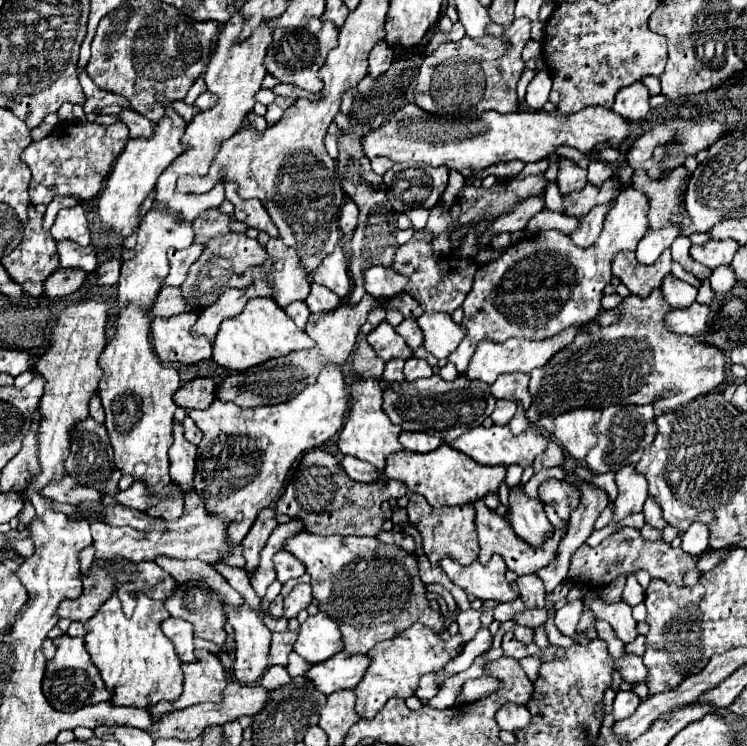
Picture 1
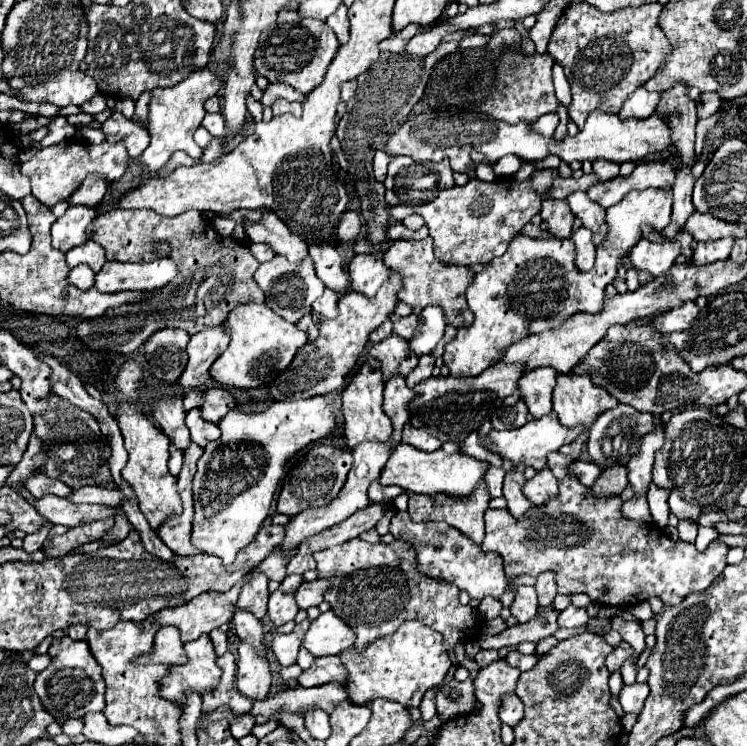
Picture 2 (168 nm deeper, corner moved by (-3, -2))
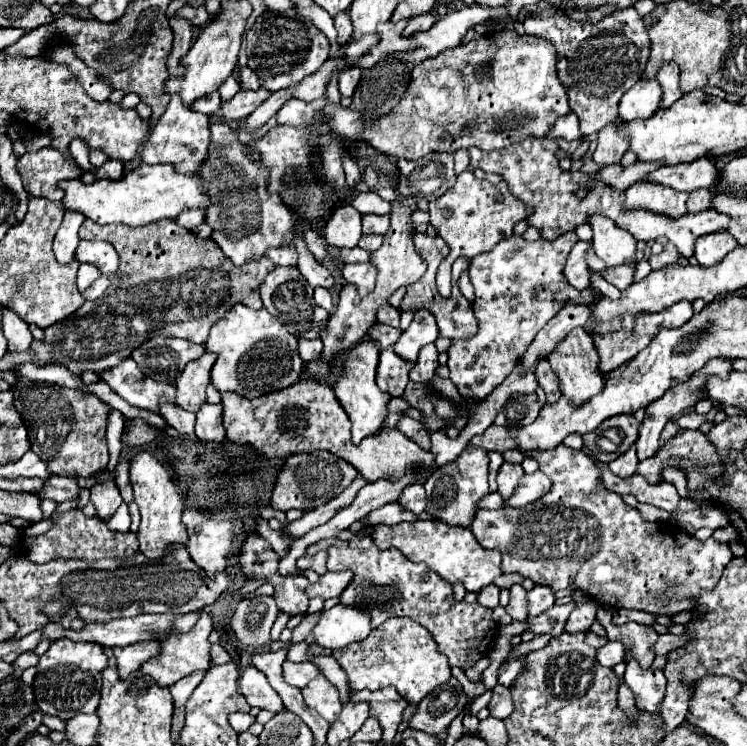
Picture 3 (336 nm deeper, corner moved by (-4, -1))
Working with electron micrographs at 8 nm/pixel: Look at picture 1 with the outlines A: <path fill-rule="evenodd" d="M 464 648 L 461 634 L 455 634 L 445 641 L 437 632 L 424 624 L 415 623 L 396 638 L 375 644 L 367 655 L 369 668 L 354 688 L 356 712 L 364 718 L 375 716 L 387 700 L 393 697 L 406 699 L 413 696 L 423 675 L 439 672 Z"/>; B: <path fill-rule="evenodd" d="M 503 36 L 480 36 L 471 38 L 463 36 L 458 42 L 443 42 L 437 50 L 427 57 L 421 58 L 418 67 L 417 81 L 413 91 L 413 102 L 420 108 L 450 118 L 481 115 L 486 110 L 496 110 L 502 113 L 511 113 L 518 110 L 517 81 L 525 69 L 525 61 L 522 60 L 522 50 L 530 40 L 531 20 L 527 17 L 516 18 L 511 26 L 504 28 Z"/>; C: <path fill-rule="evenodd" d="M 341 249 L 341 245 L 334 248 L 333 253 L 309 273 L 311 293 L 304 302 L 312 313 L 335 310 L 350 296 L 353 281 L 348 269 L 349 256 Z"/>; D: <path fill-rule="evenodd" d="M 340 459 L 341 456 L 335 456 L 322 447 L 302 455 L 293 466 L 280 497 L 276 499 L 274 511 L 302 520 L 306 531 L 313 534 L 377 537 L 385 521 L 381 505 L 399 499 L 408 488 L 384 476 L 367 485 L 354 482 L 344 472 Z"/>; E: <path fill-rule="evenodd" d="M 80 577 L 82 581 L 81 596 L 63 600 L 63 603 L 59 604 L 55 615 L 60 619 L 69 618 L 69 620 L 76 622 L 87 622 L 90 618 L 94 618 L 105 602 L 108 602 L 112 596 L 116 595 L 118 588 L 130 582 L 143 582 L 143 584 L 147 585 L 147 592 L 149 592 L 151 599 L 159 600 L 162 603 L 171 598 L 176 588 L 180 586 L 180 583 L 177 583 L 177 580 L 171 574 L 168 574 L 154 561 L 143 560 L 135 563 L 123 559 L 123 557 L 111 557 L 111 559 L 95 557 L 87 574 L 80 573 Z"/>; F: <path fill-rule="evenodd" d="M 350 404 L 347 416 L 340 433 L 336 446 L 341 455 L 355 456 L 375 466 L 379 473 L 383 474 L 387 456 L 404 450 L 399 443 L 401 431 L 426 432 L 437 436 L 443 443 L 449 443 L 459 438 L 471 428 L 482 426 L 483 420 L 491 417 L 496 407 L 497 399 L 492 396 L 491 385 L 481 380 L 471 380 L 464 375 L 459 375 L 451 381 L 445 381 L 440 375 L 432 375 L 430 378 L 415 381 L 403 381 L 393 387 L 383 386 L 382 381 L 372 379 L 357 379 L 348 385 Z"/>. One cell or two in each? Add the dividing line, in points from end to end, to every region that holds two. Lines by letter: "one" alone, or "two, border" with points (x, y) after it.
A: one
B: one
C: two, border (312, 283), (328, 287), (342, 300)
D: one
E: one
F: two, border (384, 386), (382, 391), (382, 409), (393, 423), (403, 429)

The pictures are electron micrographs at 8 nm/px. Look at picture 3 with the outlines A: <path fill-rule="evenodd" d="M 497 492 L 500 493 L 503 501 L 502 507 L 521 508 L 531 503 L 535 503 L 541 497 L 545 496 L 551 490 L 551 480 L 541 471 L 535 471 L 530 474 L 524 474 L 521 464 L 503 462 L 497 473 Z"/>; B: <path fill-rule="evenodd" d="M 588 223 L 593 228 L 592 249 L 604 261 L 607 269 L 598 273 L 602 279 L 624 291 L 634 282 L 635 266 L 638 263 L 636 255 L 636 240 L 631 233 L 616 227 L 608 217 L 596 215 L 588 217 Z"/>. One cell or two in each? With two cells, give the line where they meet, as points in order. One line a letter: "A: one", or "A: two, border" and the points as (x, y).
A: two, border (524, 474), (517, 481), (509, 498), (504, 500)
B: two, border (607, 266), (630, 263), (634, 267)

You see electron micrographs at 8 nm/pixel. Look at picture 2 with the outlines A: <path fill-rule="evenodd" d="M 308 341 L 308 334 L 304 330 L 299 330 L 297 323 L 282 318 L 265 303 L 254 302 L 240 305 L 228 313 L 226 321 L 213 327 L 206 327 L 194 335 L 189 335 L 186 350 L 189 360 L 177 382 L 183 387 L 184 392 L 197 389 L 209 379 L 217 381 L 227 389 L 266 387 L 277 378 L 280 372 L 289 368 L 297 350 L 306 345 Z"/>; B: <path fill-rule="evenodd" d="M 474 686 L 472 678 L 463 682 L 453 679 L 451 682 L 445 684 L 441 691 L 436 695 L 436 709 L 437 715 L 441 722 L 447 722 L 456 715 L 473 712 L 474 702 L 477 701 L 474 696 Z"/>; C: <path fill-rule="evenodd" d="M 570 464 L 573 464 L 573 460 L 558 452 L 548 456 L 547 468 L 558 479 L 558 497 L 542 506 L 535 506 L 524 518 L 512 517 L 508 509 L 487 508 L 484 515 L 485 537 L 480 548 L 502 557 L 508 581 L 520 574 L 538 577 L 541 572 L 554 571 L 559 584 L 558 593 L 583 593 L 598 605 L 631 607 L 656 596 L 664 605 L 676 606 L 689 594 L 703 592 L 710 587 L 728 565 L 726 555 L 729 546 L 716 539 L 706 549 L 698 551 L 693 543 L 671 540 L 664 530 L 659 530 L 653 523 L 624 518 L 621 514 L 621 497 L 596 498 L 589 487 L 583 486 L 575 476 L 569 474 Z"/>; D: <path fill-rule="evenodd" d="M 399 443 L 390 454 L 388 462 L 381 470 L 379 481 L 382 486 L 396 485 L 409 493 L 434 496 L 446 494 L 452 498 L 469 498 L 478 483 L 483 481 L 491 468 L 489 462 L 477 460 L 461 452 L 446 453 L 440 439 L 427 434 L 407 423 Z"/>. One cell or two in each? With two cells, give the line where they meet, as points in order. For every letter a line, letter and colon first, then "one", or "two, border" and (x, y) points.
A: two, border (225, 321), (229, 341), (228, 345), (209, 368), (208, 372), (211, 378)
B: one
C: one
D: two, border (402, 443), (408, 443), (423, 451), (433, 451), (441, 448)

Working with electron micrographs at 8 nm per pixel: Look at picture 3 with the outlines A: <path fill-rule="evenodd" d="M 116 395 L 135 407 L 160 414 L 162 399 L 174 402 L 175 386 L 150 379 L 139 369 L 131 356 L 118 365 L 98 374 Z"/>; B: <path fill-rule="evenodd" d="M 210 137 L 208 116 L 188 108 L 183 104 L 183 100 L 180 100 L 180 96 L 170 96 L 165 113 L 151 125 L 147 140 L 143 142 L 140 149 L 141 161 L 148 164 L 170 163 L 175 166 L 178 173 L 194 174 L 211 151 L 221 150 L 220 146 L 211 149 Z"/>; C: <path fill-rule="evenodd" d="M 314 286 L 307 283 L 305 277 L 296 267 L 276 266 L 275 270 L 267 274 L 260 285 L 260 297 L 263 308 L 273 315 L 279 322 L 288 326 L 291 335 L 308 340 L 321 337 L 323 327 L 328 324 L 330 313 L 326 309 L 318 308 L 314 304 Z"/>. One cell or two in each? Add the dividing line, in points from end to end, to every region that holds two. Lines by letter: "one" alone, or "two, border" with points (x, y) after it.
A: one
B: one
C: one

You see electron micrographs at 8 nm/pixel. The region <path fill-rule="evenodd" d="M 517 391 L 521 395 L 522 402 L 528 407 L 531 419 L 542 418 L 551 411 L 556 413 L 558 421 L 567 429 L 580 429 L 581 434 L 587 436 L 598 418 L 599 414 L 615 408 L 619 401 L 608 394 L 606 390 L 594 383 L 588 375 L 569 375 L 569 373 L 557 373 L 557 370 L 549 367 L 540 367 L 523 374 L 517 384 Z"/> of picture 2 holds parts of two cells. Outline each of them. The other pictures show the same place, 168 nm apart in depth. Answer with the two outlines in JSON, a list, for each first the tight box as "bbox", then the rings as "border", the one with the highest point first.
[{"bbox":[517,367,557,419],"border":[[[540,367],[523,374],[517,384],[517,391],[522,402],[528,407],[531,419],[542,418],[551,414],[553,403],[552,395],[556,385],[557,370],[549,367]]]},{"bbox":[552,373,619,436],"border":[[[557,373],[552,395],[558,421],[567,429],[580,429],[587,436],[599,414],[615,408],[619,401],[594,383],[588,375]]]}]

